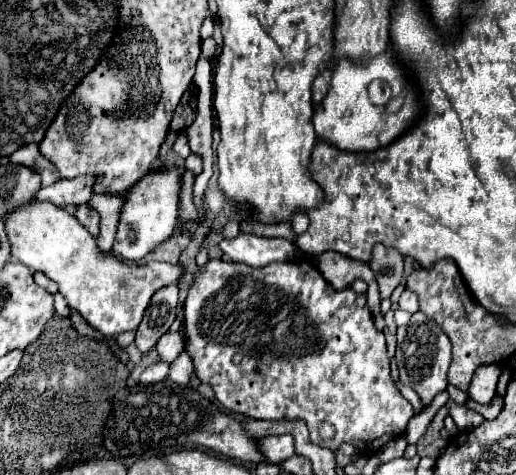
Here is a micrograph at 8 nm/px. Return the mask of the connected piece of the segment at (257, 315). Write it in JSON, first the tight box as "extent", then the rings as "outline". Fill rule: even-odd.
{"extent":[184,258,414,454],"outline":[[[308,258],[290,260],[290,262],[274,262],[274,264],[268,264],[262,270],[250,268],[246,264],[232,264],[232,262],[226,262],[226,260],[208,260],[204,266],[196,266],[192,288],[188,290],[188,296],[184,300],[184,336],[186,336],[186,342],[184,342],[186,346],[184,348],[186,348],[188,356],[194,362],[194,372],[198,376],[198,380],[212,386],[212,390],[216,394],[216,400],[224,408],[228,408],[232,412],[240,412],[240,414],[256,418],[256,420],[302,418],[308,424],[310,440],[318,446],[336,450],[342,442],[350,442],[358,450],[366,450],[366,454],[376,454],[386,442],[390,442],[396,436],[402,436],[404,430],[406,430],[408,420],[414,416],[414,410],[412,410],[410,402],[400,394],[394,380],[390,378],[390,364],[388,364],[388,358],[386,358],[384,334],[374,328],[372,314],[366,306],[366,296],[356,294],[352,288],[346,288],[346,290],[330,288],[330,284],[326,284],[324,276],[318,272],[316,264]],[[322,420],[332,422],[334,428],[336,428],[336,436],[330,442],[322,442],[320,436],[318,436],[318,426],[320,426]]]}

